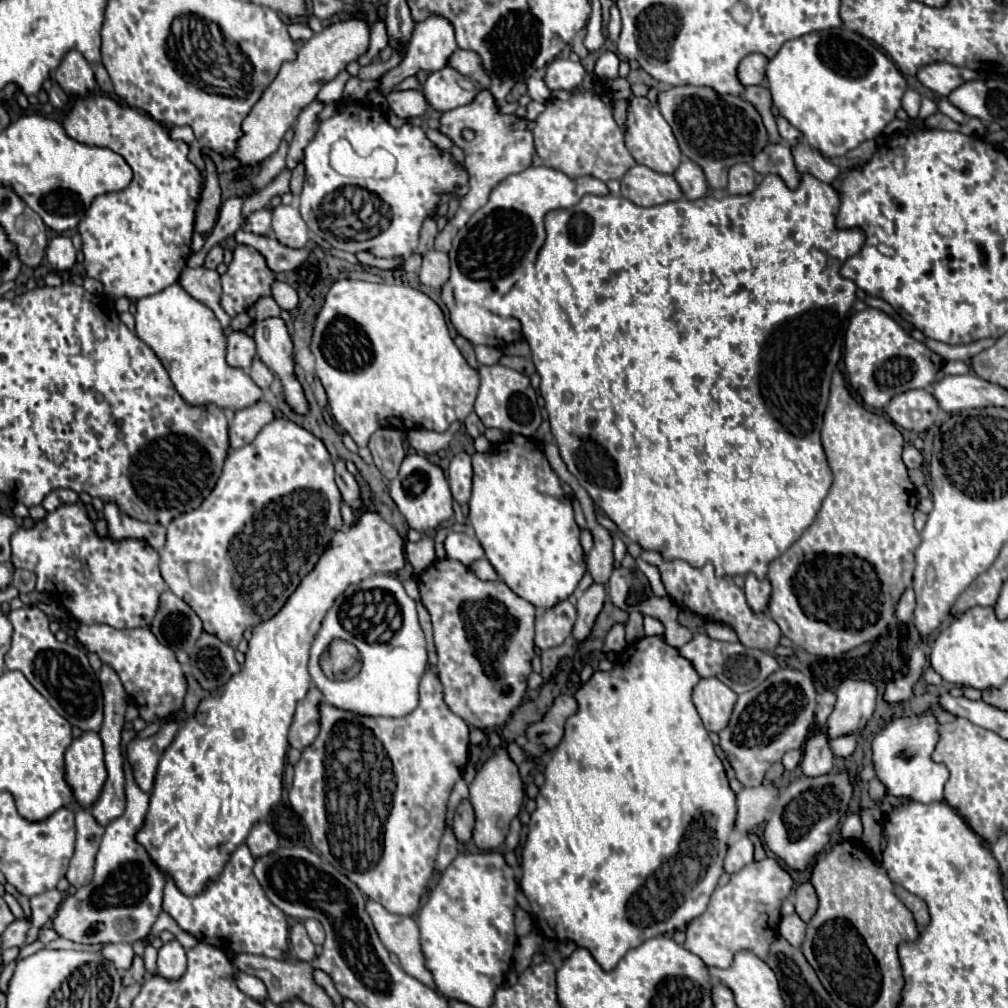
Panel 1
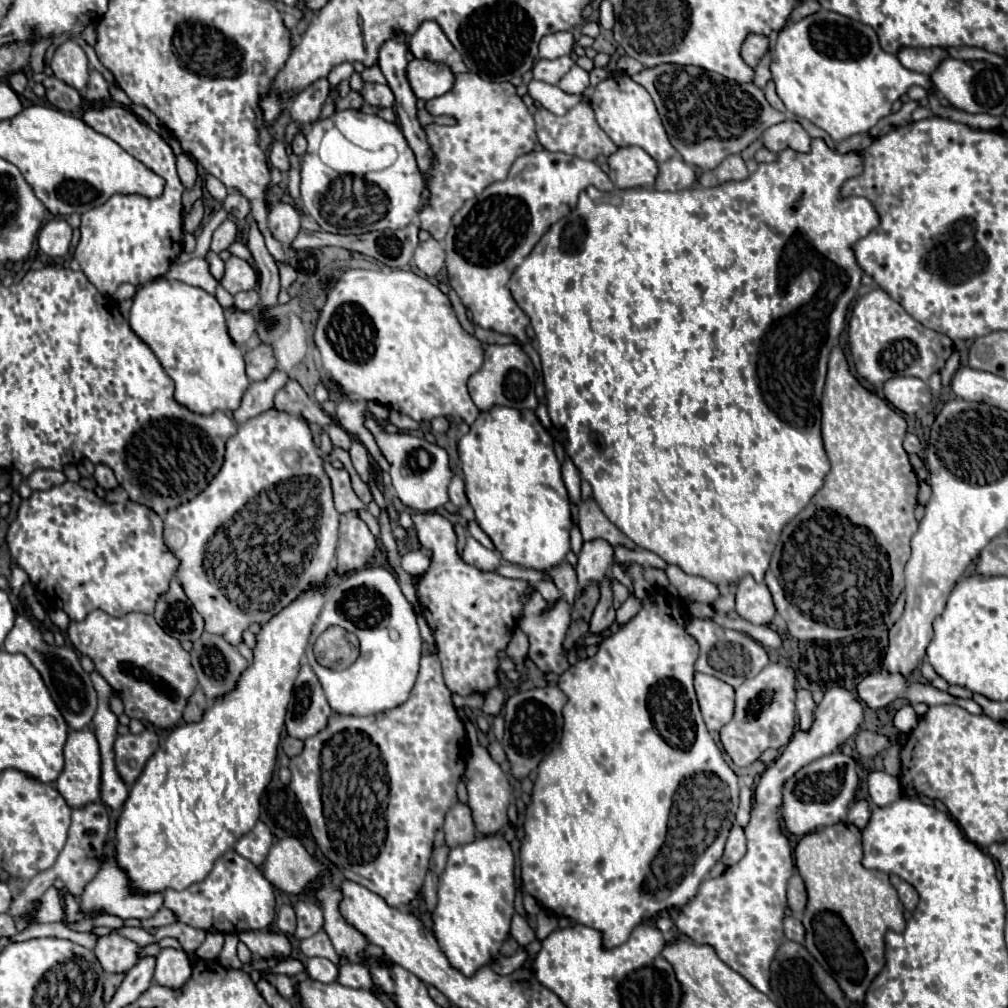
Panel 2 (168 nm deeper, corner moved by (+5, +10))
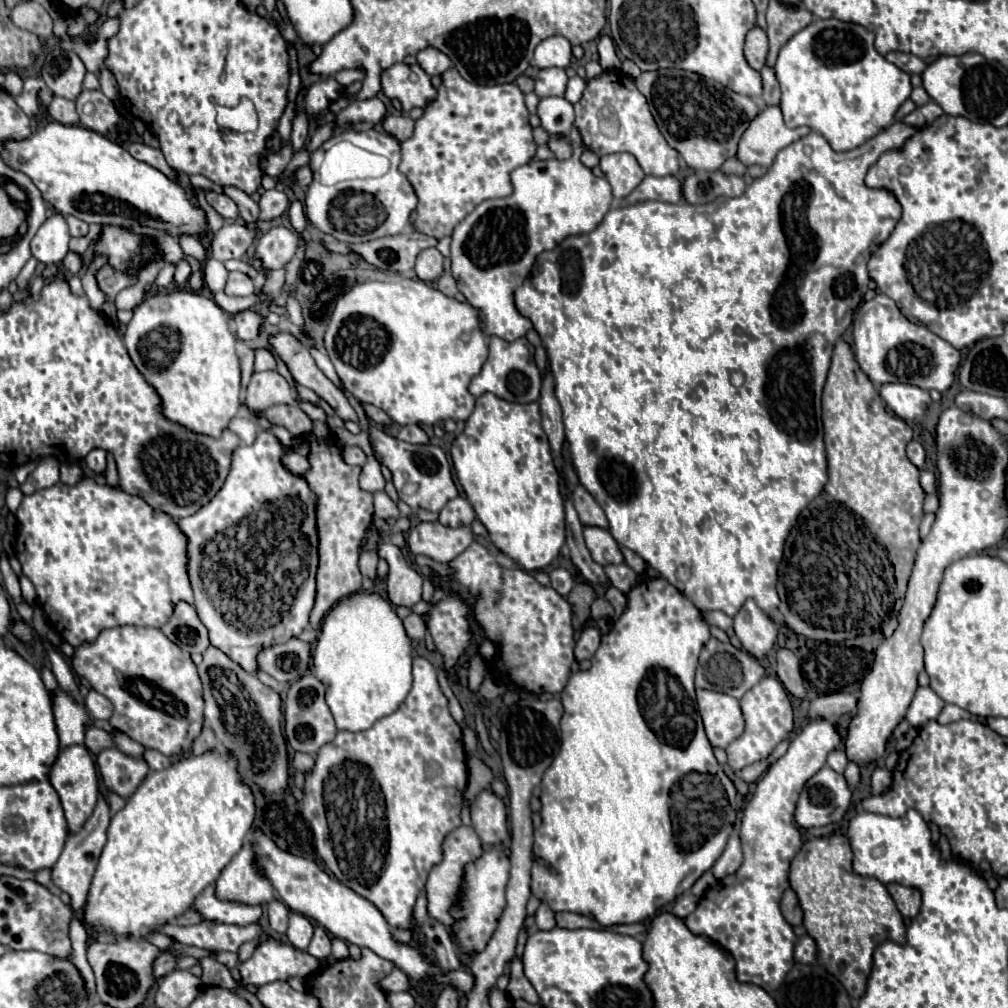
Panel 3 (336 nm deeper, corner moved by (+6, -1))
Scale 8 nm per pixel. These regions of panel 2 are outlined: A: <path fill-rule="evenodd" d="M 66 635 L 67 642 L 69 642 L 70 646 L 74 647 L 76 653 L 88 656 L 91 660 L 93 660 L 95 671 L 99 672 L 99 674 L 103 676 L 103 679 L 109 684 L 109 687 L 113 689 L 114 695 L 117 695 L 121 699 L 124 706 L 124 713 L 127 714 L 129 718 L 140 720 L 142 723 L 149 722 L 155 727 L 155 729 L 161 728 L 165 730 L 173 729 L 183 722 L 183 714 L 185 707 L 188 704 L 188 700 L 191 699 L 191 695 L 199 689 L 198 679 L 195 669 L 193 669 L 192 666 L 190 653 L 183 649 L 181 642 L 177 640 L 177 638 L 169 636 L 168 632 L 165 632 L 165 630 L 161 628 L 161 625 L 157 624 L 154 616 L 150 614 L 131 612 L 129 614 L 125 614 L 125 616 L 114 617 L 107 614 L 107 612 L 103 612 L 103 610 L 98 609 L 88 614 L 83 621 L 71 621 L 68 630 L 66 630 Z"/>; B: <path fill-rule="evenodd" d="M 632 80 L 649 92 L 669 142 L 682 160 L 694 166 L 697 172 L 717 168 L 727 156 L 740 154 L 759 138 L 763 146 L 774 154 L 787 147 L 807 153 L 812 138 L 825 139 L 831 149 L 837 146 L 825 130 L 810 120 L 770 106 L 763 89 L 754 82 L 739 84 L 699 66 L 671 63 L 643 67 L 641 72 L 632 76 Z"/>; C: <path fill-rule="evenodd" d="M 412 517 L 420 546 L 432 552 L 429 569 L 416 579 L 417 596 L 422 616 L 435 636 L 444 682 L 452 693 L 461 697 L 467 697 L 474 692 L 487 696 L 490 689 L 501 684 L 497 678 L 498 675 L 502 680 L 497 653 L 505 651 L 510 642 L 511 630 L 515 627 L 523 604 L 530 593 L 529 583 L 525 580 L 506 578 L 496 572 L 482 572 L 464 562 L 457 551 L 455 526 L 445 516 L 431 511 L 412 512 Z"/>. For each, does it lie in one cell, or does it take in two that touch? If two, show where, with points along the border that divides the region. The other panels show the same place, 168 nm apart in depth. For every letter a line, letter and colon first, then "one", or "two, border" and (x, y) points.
A: one
B: two, border (761, 137), (761, 133), (769, 125), (785, 119), (795, 119), (811, 138)
C: one

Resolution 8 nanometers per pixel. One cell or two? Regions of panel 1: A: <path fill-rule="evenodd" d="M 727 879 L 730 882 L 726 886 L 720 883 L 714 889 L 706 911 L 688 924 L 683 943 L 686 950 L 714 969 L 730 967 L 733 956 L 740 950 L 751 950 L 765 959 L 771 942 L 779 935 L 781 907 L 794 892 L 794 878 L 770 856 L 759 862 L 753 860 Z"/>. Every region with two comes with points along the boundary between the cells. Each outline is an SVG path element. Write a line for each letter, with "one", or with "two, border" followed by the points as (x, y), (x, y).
A: one

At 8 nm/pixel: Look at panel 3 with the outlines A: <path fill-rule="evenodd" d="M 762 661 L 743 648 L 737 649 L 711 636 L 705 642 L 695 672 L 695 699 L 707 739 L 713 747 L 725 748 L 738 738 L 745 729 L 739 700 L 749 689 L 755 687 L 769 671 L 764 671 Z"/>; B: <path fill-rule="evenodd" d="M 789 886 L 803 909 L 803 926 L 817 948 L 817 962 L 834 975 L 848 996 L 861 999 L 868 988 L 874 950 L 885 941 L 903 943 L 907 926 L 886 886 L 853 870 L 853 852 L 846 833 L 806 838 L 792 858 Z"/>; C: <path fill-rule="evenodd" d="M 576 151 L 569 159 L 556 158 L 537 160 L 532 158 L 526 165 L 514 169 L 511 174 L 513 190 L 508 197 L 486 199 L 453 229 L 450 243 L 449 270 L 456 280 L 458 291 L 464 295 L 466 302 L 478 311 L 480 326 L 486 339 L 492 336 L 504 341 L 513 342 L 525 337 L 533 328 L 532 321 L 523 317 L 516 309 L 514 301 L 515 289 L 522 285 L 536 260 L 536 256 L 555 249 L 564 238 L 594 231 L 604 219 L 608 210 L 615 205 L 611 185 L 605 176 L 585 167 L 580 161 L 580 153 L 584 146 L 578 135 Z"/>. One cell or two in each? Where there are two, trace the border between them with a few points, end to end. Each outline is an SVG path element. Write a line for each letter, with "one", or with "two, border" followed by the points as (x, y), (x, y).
A: two, border (695, 688), (708, 688), (724, 692), (739, 699)
B: one
C: one

